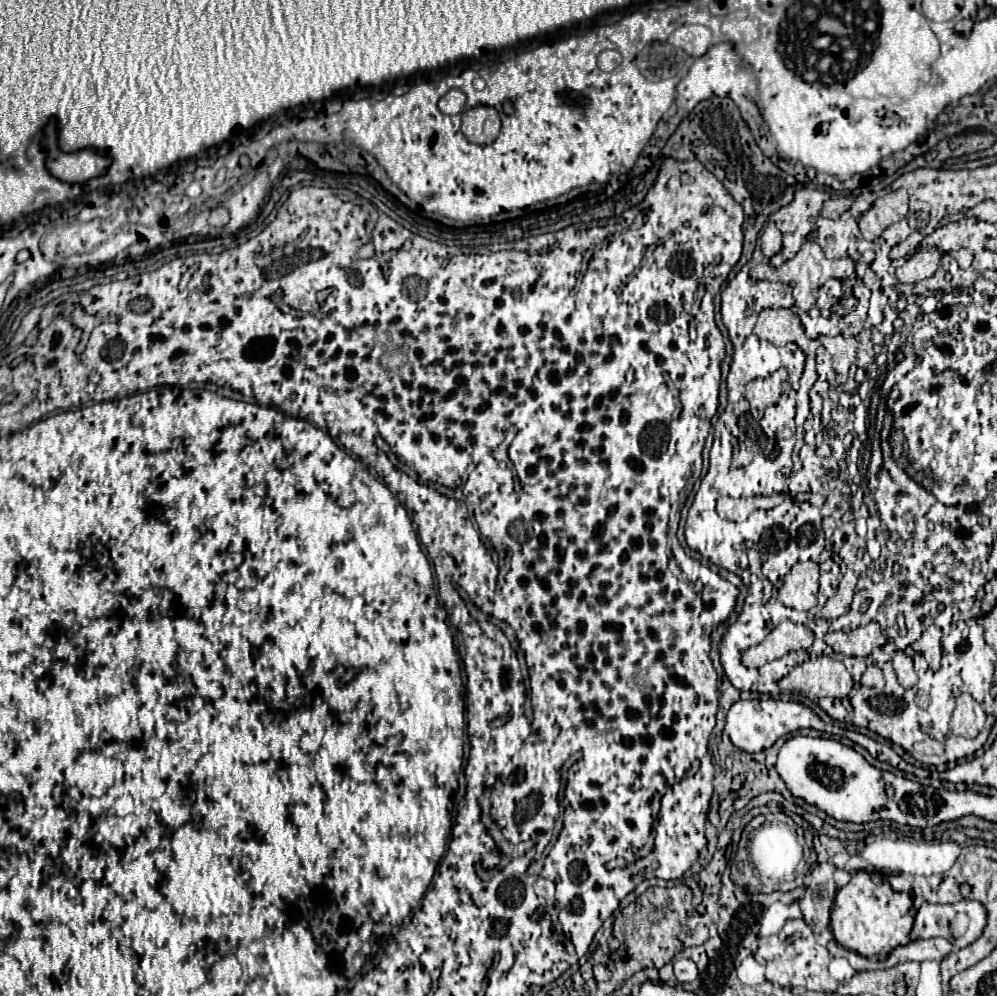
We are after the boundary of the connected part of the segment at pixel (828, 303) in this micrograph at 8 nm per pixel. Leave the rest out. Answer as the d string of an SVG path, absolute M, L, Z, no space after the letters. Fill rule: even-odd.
M835 278L828 280L819 289L817 304L821 309L830 309L843 293L845 284L834 284L834 281Z

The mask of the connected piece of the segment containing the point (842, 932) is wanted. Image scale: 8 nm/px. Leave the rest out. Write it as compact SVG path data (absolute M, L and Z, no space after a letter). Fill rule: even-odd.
M857 872L853 874L851 882L843 886L835 896L831 908L831 930L835 942L843 948L857 952L865 958L885 958L897 946L909 944L909 932L913 928L915 914L917 910L913 908L911 894L893 892L885 880L875 882L869 872Z

